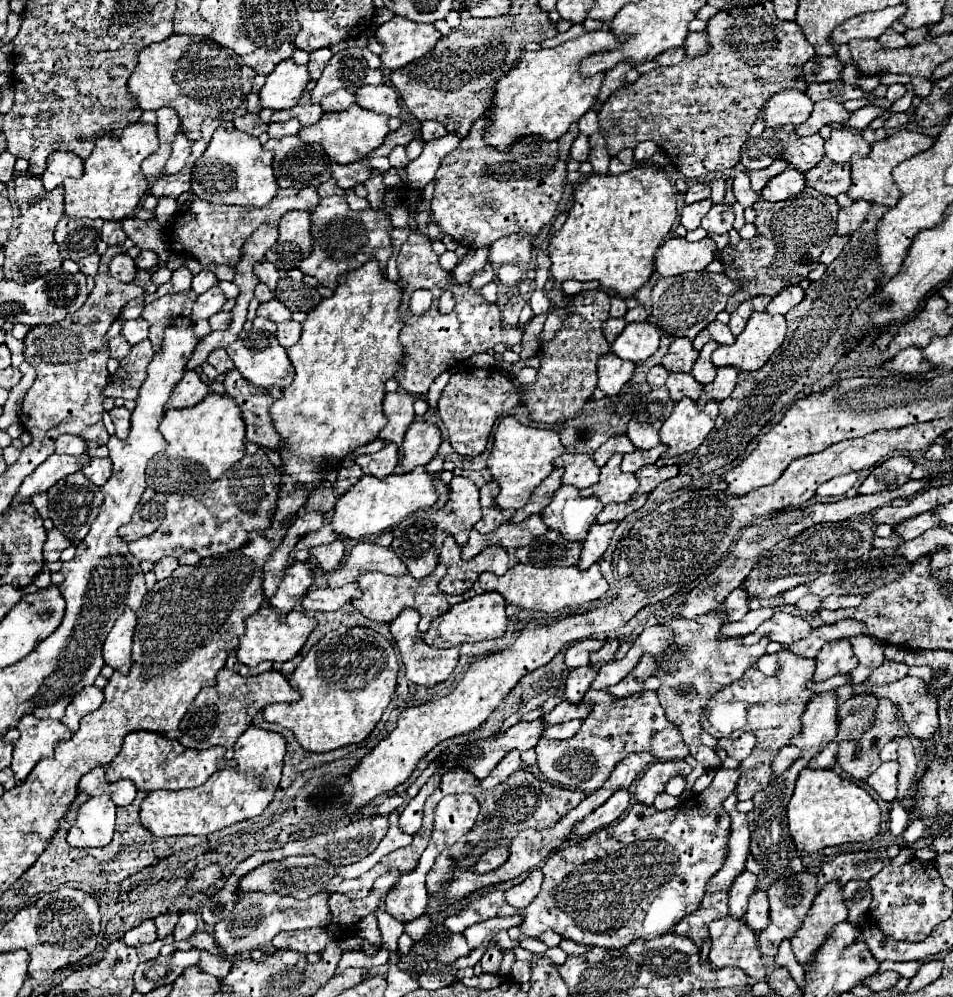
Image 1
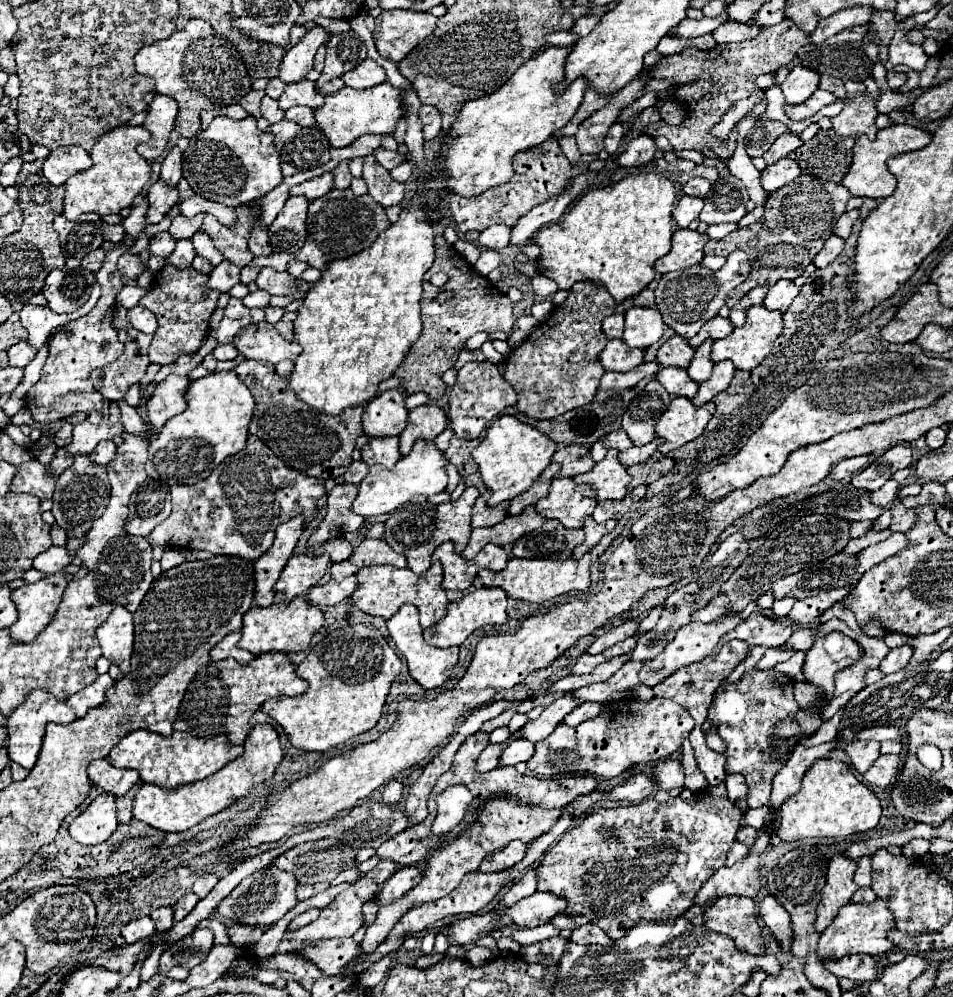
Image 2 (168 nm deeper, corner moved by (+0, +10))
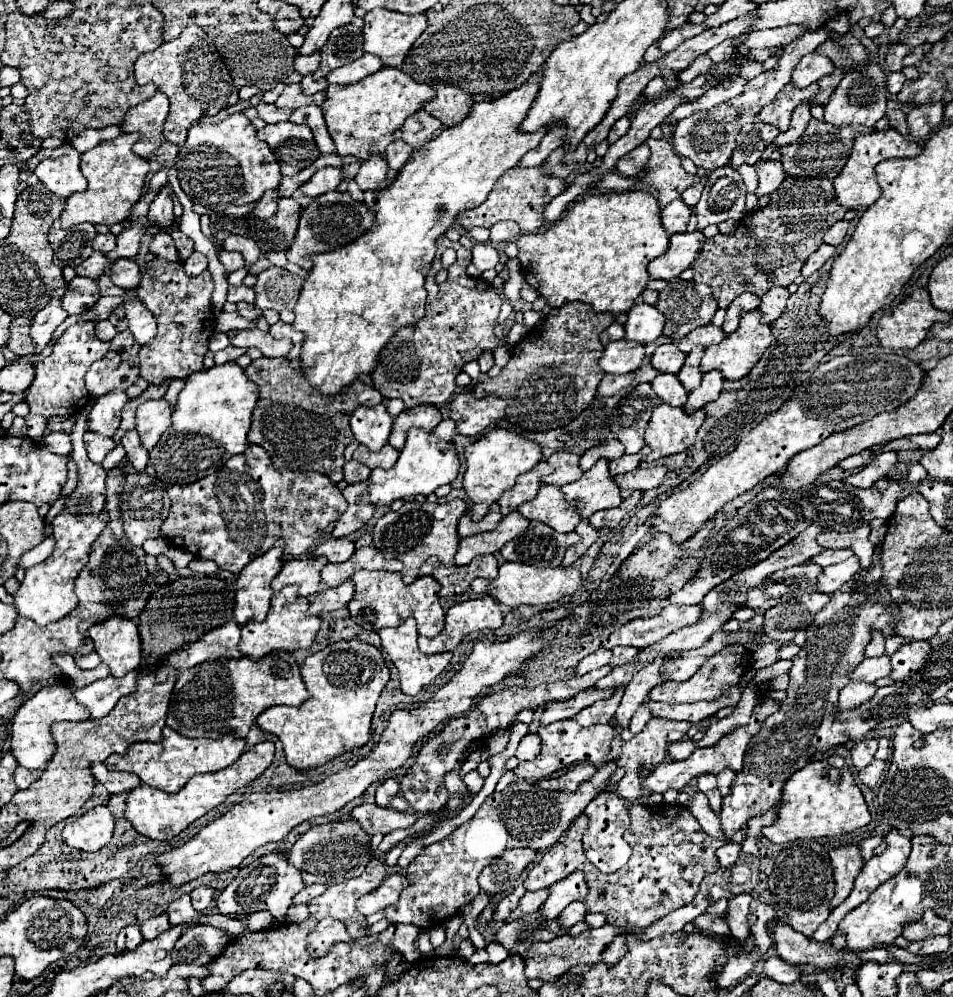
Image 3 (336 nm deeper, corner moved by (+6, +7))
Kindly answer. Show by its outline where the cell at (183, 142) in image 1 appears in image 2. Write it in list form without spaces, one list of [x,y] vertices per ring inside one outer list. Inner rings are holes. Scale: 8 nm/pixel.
[[[174,147],[168,157],[162,161],[162,171],[160,171],[160,181],[164,181],[164,185],[168,187],[176,187],[178,181],[182,179],[182,151],[178,147]]]

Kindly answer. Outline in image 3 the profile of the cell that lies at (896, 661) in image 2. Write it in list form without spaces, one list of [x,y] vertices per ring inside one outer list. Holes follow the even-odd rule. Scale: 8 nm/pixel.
[[[922,640],[922,642],[908,642],[904,646],[900,646],[892,656],[892,672],[890,678],[892,680],[906,680],[910,674],[920,672],[928,660],[928,652],[930,652],[930,642]]]

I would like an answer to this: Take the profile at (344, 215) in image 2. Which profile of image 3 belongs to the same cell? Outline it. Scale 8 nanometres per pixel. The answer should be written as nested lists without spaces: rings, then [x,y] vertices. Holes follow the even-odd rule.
[[[326,192],[318,198],[314,198],[300,216],[296,238],[288,250],[288,260],[310,270],[312,268],[312,254],[332,252],[338,248],[344,248],[346,244],[354,242],[362,234],[366,234],[374,226],[374,214],[368,210],[364,202],[354,202],[348,192]]]

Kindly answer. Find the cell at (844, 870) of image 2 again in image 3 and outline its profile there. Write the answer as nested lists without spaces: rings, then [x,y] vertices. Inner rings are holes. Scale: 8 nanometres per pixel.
[[[840,846],[830,850],[830,862],[834,868],[834,882],[836,882],[836,892],[830,902],[830,908],[838,906],[838,902],[846,900],[848,894],[852,892],[854,878],[862,870],[862,856],[858,846]]]

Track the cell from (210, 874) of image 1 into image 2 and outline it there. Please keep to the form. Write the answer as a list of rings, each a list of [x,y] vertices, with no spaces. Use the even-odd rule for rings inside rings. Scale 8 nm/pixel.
[[[202,875],[202,877],[194,883],[194,893],[196,893],[200,899],[204,899],[204,895],[208,895],[208,893],[214,889],[216,883],[218,883],[218,877],[216,877],[216,875]]]

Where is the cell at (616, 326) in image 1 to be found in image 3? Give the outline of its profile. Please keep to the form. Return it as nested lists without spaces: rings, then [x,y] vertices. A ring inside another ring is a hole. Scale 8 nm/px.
[[[612,322],[612,324],[600,334],[600,342],[602,342],[602,344],[614,342],[614,340],[622,340],[622,338],[624,338],[624,326],[618,324],[618,322]]]

